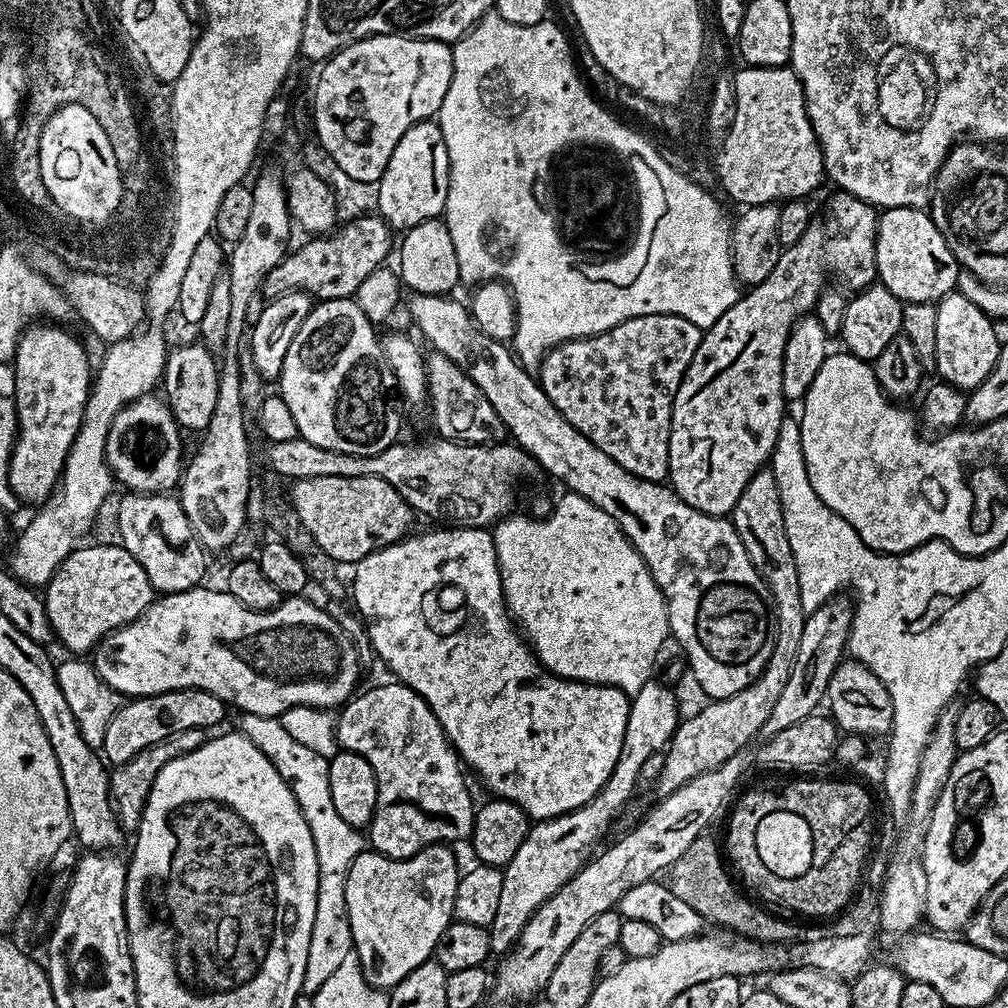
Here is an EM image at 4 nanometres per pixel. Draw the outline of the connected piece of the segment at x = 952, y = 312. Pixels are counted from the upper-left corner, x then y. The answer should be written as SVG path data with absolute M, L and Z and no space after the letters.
M949 294L936 304L938 310L938 350L936 351L935 375L945 384L953 384L955 388L971 390L984 381L986 374L994 370L994 362L1000 353L1001 337L996 337L996 332L992 329L993 321L970 298L959 294Z

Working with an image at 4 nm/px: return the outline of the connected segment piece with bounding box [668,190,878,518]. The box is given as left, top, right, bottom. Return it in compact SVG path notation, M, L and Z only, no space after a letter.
M839 190L833 191L833 196L828 200L828 209L824 212L820 224L812 222L802 238L793 245L785 247L780 253L778 263L774 265L774 270L770 270L770 274L760 284L753 284L741 295L740 299L734 302L734 306L730 306L730 310L726 310L726 314L722 314L722 318L718 318L718 322L714 322L714 326L710 326L700 337L700 345L694 354L694 358L690 362L690 366L685 370L682 382L678 386L678 394L674 398L674 406L672 407L672 421L670 422L670 442L668 443L668 480L673 492L680 499L685 500L691 508L704 512L708 516L727 517L731 513L732 508L738 502L738 494L742 494L742 490L746 490L746 482L750 482L750 478L754 478L754 474L762 467L765 467L772 459L772 452L776 448L778 442L778 430L782 422L786 418L786 401L784 399L784 391L782 390L782 358L786 350L786 342L792 329L796 326L796 321L809 315L816 307L816 300L822 291L825 290L828 280L828 268L851 290L859 290L869 288L870 285L877 283L876 275L876 221L878 212L873 205L867 204L865 200L859 200L850 195L849 192Z

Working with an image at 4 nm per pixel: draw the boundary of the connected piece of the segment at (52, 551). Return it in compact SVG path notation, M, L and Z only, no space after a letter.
M138 330L130 338L120 340L105 351L98 367L95 369L92 387L88 393L88 401L84 407L84 421L80 423L80 429L72 443L72 449L64 460L64 471L61 472L60 479L52 495L39 509L41 512L25 526L24 533L16 540L16 550L12 554L10 571L17 580L29 586L47 586L52 581L52 575L60 569L61 562L83 541L80 539L87 534L92 519L99 514L104 499L111 494L112 488L114 489L114 477L108 469L108 459L104 449L110 426L114 422L118 410L122 410L139 396L149 395L155 389L152 387L155 384L157 387L164 375L164 361L166 359L164 336L160 332L144 331Z

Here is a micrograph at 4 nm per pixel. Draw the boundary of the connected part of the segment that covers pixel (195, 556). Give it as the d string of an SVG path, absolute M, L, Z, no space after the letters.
M124 494L116 512L119 543L146 570L157 593L185 592L197 587L204 576L206 549L200 545L179 499L172 494Z

